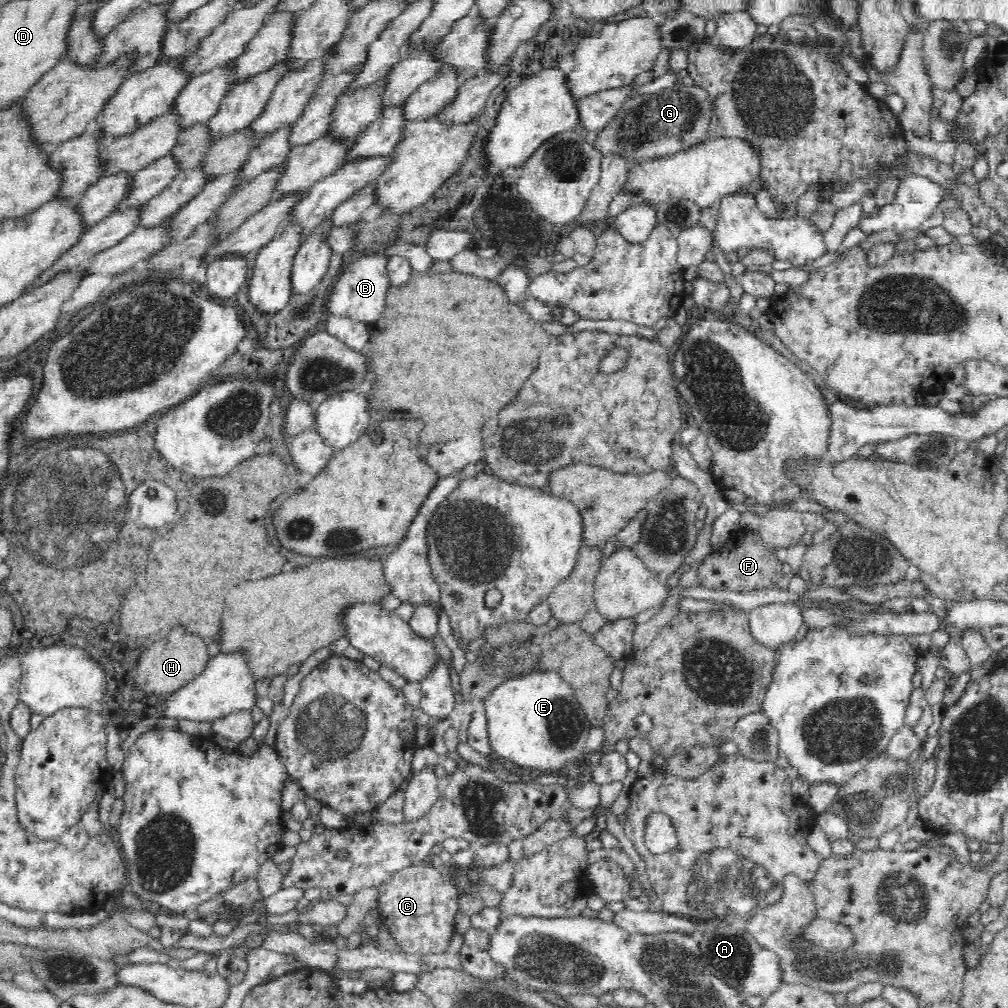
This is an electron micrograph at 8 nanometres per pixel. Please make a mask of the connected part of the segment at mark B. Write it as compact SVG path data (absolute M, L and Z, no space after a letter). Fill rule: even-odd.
M376 252L359 258L356 262L345 264L348 268L342 269L342 273L336 280L329 301L330 312L328 315L346 315L352 319L373 323L386 312L386 298L390 284L390 273L388 273L389 256L384 252Z

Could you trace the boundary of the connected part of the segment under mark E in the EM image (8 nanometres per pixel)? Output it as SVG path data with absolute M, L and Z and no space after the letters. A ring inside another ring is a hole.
M534 670L507 680L492 690L490 696L484 700L484 708L488 717L491 750L496 757L540 771L564 770L581 756L586 757L586 739L593 726L574 697L572 686L554 670Z

